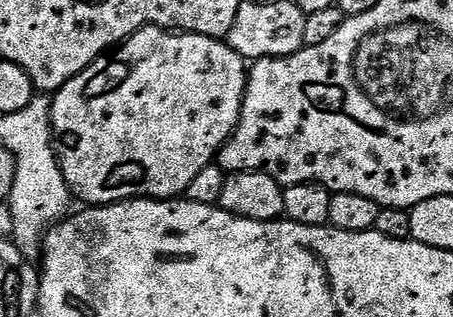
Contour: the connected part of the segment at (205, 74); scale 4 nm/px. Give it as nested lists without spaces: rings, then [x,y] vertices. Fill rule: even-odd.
[[[147,25],[139,33],[133,33],[127,41],[117,46],[113,51],[94,61],[80,75],[72,78],[64,88],[53,94],[50,102],[52,111],[52,127],[54,140],[58,150],[58,160],[62,163],[62,174],[68,183],[71,194],[78,197],[90,207],[100,205],[114,205],[117,201],[133,201],[135,199],[149,199],[151,201],[169,201],[183,196],[188,187],[204,171],[204,167],[215,164],[217,155],[236,131],[240,123],[240,113],[246,94],[246,78],[248,76],[248,62],[241,57],[225,40],[199,33],[184,33],[167,31],[156,25]]]

